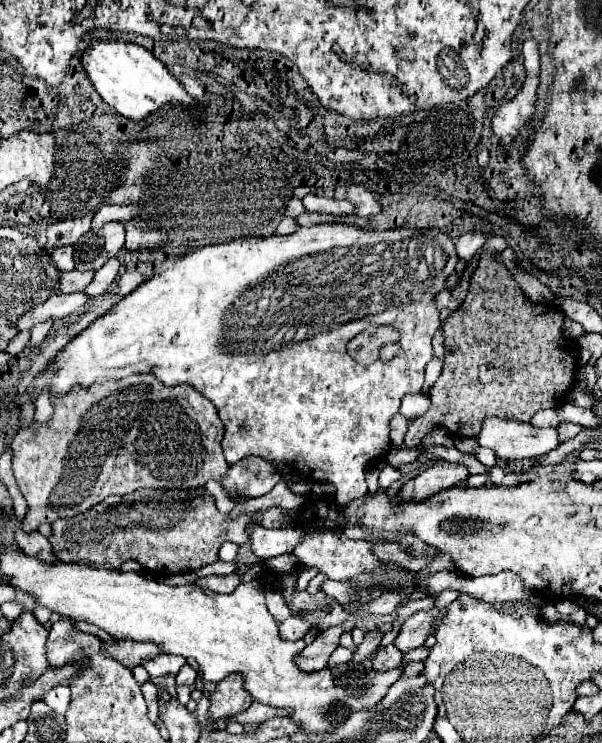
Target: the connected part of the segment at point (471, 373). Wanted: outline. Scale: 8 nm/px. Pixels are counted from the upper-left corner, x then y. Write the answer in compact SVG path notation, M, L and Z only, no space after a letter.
M483 252L471 276L469 292L463 304L443 322L447 348L443 370L429 390L429 410L419 418L409 420L405 446L417 448L421 444L419 436L425 436L433 428L445 428L449 434L465 438L475 436L479 432L479 422L483 422L483 418L487 416L529 422L535 412L545 408L557 408L575 382L579 354L577 344L563 336L563 318L563 312L553 306L527 300L509 270L505 270L505 266L495 260L493 252Z

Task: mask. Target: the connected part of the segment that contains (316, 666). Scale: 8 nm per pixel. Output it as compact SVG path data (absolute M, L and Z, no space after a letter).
M352 615L345 623L333 626L325 632L321 632L311 644L307 644L301 654L295 658L295 664L303 672L317 672L327 666L327 660L331 652L339 646L339 638L346 631L352 631L355 628L357 617Z

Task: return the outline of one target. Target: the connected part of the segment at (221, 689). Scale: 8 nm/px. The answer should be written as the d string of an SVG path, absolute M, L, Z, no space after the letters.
M227 678L227 682L219 682L209 700L209 720L239 714L253 704L253 698L247 694L247 690L243 690L243 682L239 682L239 678Z

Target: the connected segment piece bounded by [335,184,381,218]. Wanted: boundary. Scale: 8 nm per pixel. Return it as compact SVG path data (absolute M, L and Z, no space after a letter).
M351 184L351 186L341 186L335 190L335 198L341 200L341 198L347 198L349 202L355 204L355 216L361 216L361 218L369 218L373 214L377 214L381 210L381 204L373 198L371 190L367 190L365 186L359 186L359 184Z

